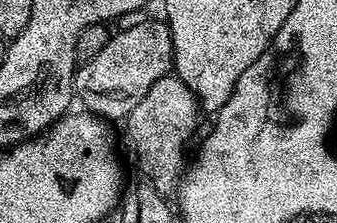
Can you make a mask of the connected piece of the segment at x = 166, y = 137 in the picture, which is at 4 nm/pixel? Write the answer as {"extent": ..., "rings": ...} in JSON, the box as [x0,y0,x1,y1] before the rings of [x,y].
{"extent":[122,75,201,195],"rings":[[[168,75],[157,79],[157,83],[153,83],[153,87],[145,91],[145,99],[141,99],[141,103],[137,103],[137,107],[133,107],[133,111],[129,111],[129,115],[122,122],[122,144],[123,141],[127,144],[128,151],[135,156],[136,167],[147,176],[144,177],[146,184],[152,185],[156,193],[171,195],[178,190],[185,172],[183,152],[187,149],[187,140],[194,135],[195,128],[199,125],[199,117],[201,118],[201,110],[195,93],[189,91],[189,87],[185,87],[185,83],[179,77]]]}

